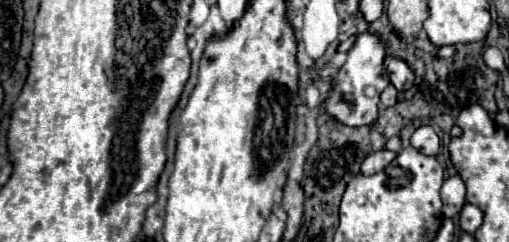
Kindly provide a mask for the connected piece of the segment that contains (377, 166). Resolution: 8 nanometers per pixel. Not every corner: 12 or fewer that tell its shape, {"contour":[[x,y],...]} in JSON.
{"contour":[[388,149],[374,151],[362,161],[364,175],[380,173],[394,157]]}

